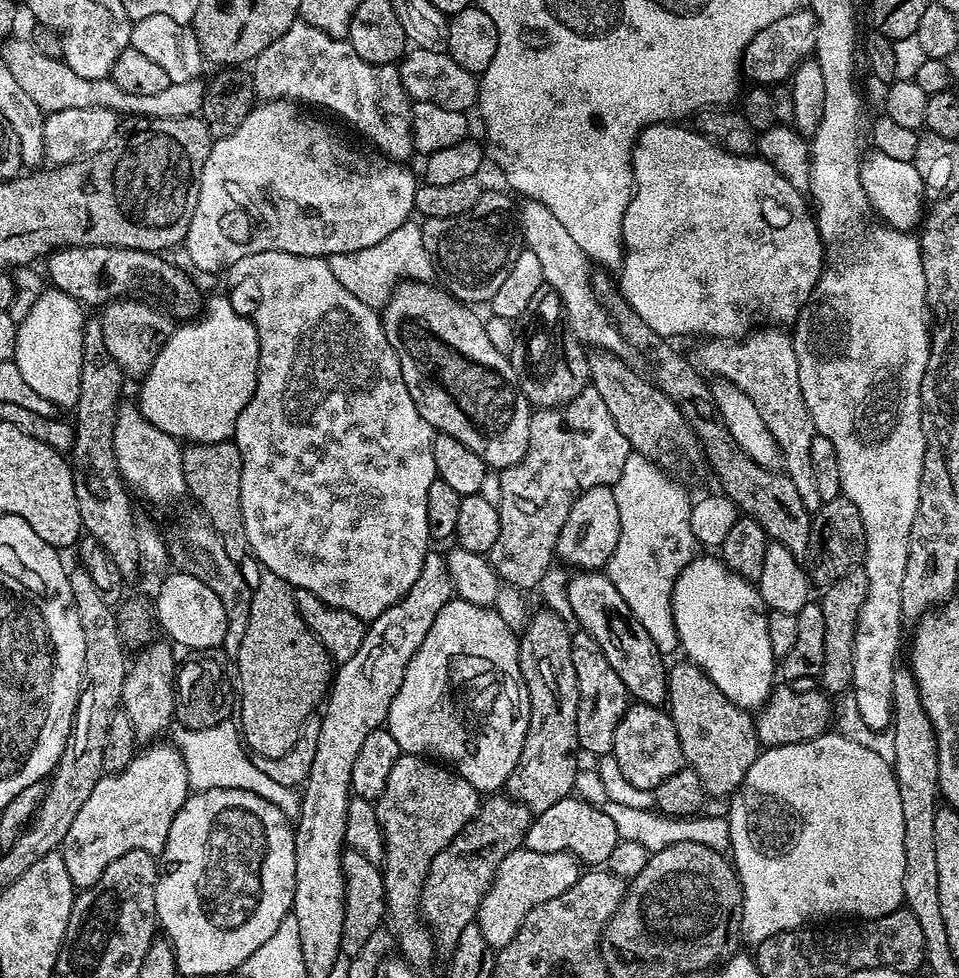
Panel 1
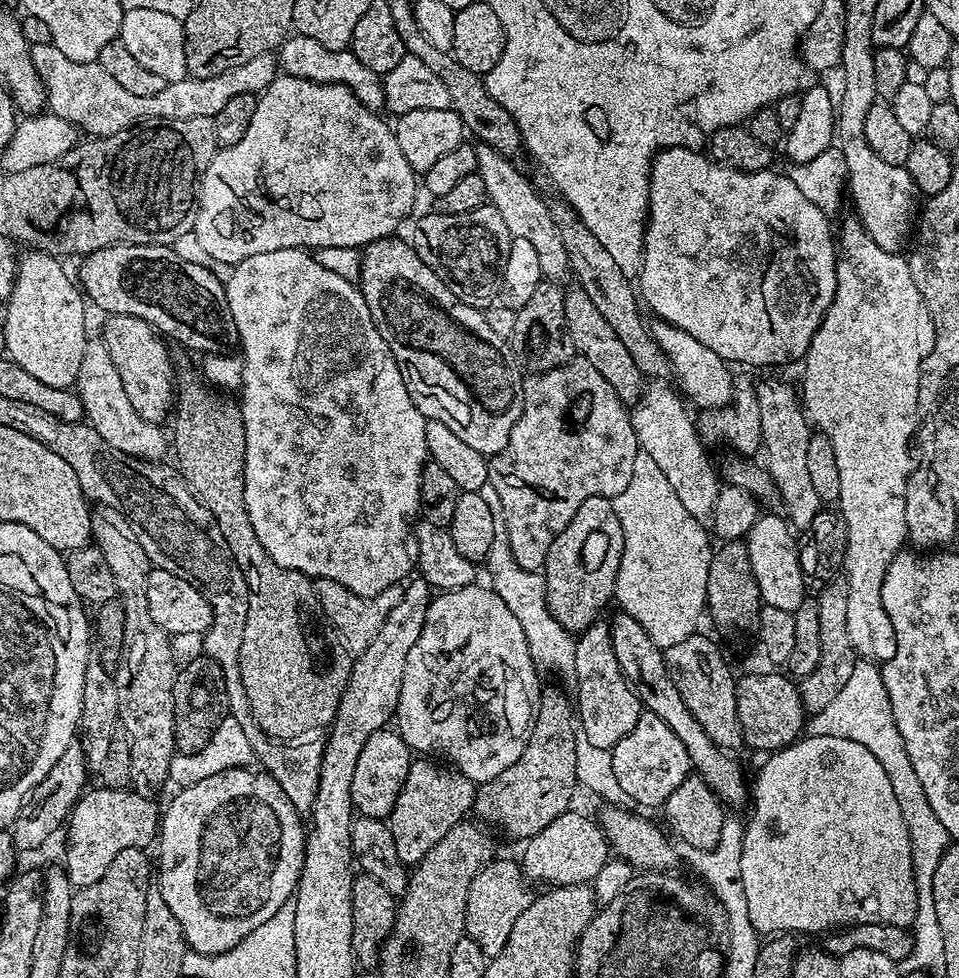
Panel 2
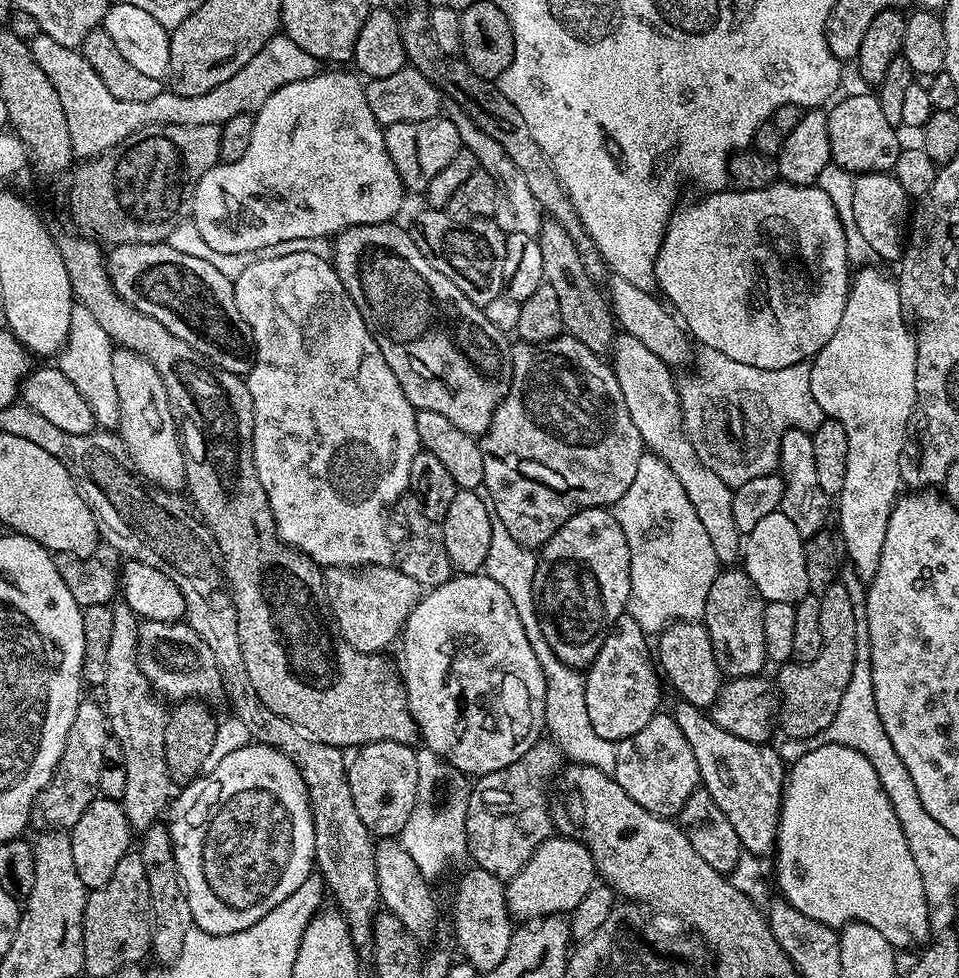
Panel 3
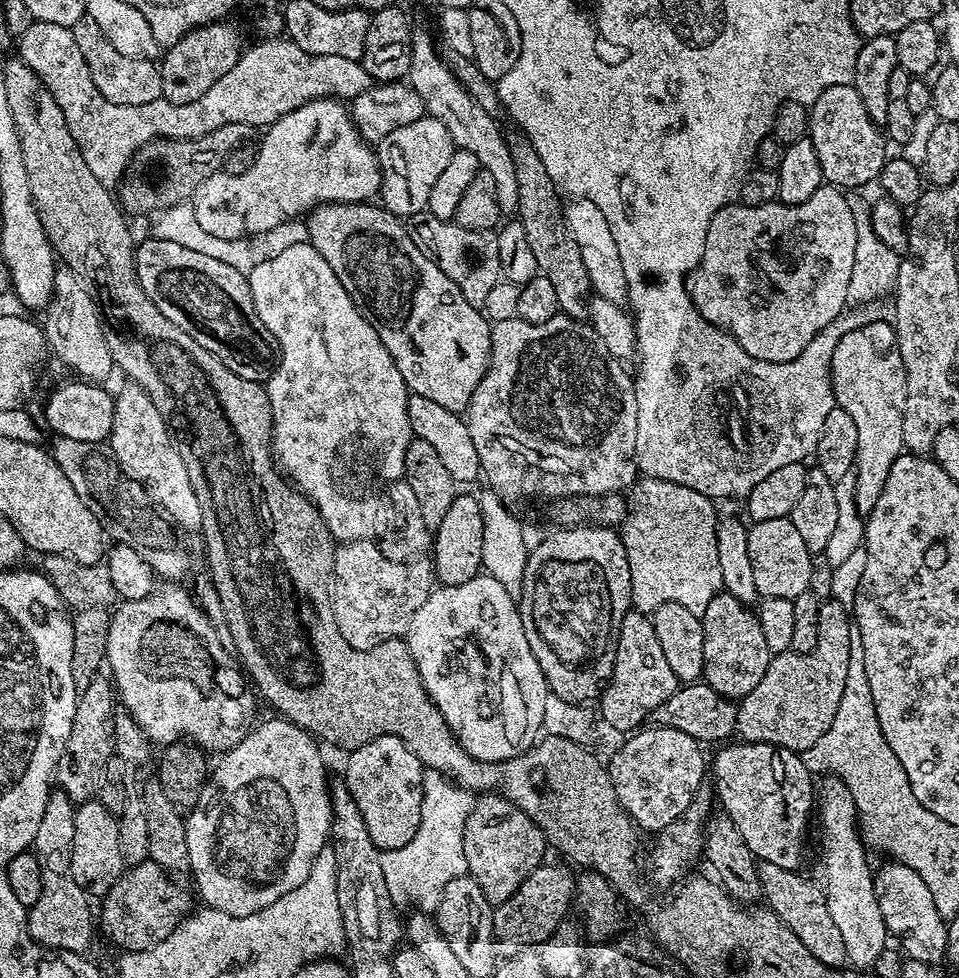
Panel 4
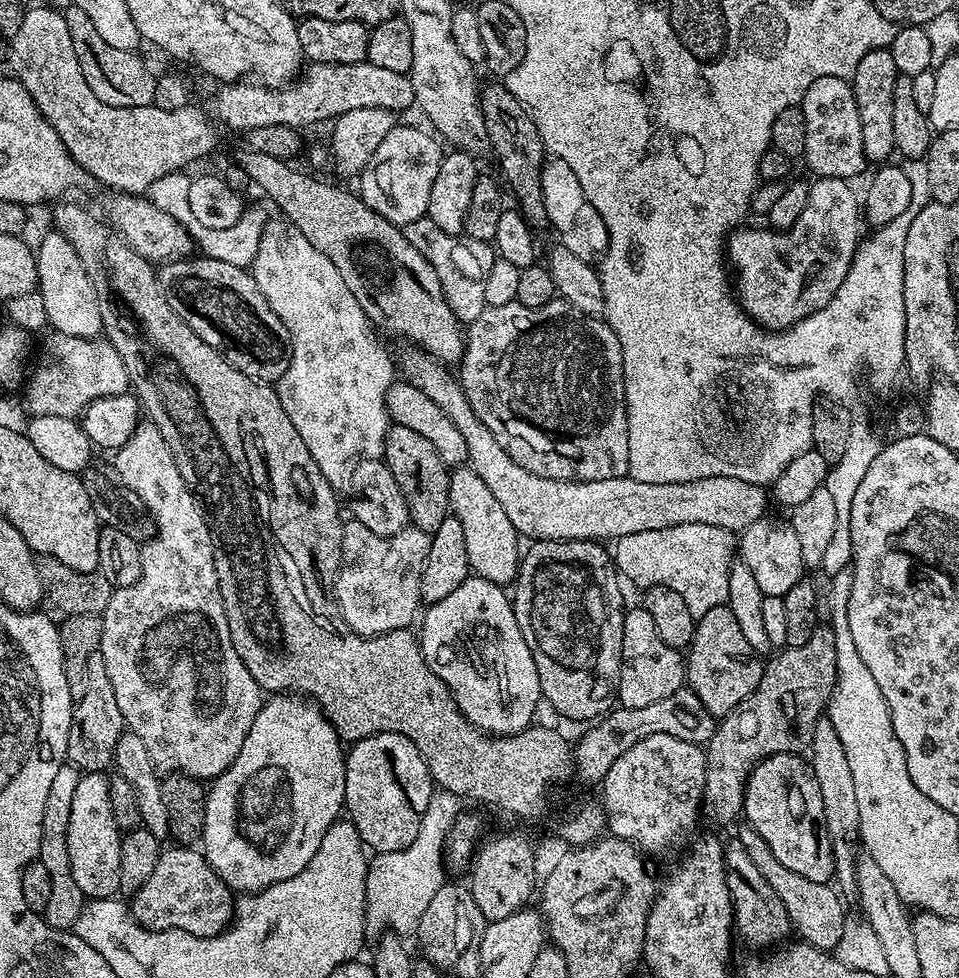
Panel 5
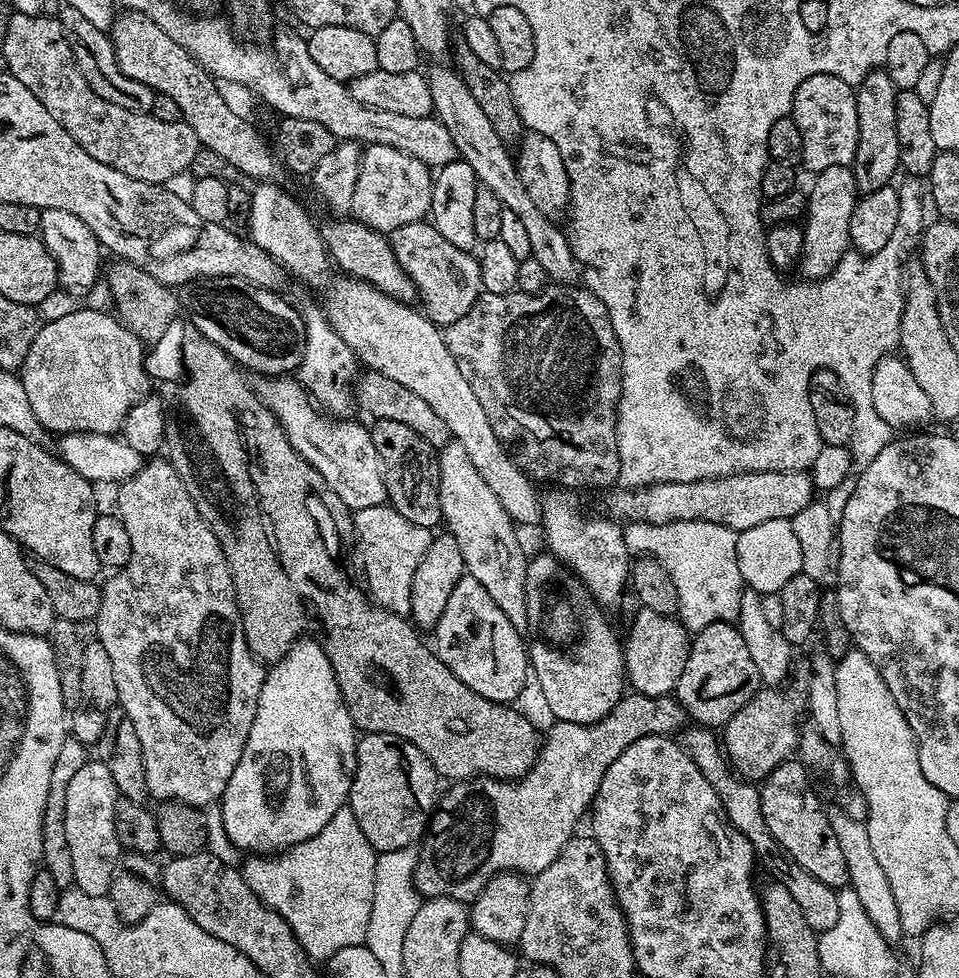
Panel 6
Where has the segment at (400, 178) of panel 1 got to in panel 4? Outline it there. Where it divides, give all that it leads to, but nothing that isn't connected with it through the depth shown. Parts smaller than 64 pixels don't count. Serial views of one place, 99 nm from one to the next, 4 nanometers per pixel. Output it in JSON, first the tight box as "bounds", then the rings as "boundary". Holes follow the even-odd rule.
{"bounds":[190,98,380,240],"boundary":[[[335,98],[311,100],[267,125],[264,134],[264,141],[255,149],[256,157],[250,170],[242,174],[215,172],[198,186],[190,205],[199,225],[208,234],[230,240],[260,235],[278,223],[311,212],[318,204],[362,204],[379,193],[380,163],[376,161],[373,145],[358,134],[347,103]]]}

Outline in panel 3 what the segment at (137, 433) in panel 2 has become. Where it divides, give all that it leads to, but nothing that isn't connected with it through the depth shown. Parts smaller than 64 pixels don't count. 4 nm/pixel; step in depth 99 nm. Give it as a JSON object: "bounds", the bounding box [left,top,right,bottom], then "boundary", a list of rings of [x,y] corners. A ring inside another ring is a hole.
{"bounds":[58,306,120,430],"boundary":[[[82,306],[73,307],[70,314],[70,330],[68,331],[68,340],[64,344],[62,351],[58,356],[58,366],[74,386],[78,386],[78,392],[86,402],[90,402],[90,410],[94,410],[94,418],[97,425],[104,430],[112,430],[120,423],[120,410],[118,408],[118,390],[114,386],[114,366],[112,365],[112,349],[114,345],[112,340],[102,330],[102,326],[94,319],[94,314]]]}

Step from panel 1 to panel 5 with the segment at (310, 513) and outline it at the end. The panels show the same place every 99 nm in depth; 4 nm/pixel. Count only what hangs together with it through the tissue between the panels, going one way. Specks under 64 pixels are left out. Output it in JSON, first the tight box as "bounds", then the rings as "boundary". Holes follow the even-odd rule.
{"bounds":[250,222,394,486],"boundary":[[[272,222],[265,229],[261,236],[260,249],[250,267],[254,282],[258,282],[258,290],[262,290],[266,302],[270,302],[270,310],[274,310],[274,314],[278,314],[278,318],[282,318],[282,326],[286,326],[288,337],[292,339],[290,366],[286,366],[286,374],[282,374],[280,379],[275,381],[274,387],[278,398],[282,402],[282,410],[286,410],[286,415],[290,418],[290,422],[294,422],[294,430],[298,430],[298,435],[301,436],[302,442],[306,442],[306,450],[310,450],[314,462],[318,462],[318,470],[322,470],[322,474],[326,479],[333,486],[336,486],[339,485],[340,476],[351,474],[352,463],[355,460],[360,460],[363,456],[369,456],[370,459],[379,461],[383,457],[384,439],[390,427],[386,394],[394,382],[392,360],[388,357],[387,350],[380,345],[380,340],[376,337],[378,332],[372,321],[364,313],[362,306],[358,306],[358,298],[354,298],[354,294],[350,294],[350,286],[346,286],[346,281],[342,279],[342,274],[338,274],[338,266],[334,266],[334,262],[330,262],[330,258],[326,258],[326,254],[322,254],[322,250],[314,250],[314,246],[310,246],[310,242],[297,228],[293,228],[287,222],[279,223]]]}

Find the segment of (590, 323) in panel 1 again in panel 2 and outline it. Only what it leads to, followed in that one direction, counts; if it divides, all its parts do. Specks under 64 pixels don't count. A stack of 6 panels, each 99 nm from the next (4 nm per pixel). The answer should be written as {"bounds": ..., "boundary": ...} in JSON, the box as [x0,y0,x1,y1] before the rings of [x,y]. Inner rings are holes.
{"bounds":[475,143,569,281],"boundary":[[[477,143],[475,145],[478,158],[477,172],[482,182],[486,182],[488,203],[495,206],[498,214],[506,221],[506,230],[512,236],[526,238],[526,242],[534,245],[538,253],[538,262],[542,265],[542,274],[549,280],[563,281],[563,276],[569,275],[568,255],[566,246],[562,244],[562,234],[554,226],[554,218],[550,218],[548,200],[536,193],[536,188],[512,165],[513,161],[500,152],[495,152],[489,144]]]}

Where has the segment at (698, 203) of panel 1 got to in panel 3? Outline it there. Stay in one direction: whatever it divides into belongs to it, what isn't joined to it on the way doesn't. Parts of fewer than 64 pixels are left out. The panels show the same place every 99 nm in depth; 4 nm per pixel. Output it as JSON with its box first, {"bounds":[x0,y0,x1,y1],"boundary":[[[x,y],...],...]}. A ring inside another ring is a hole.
{"bounds":[655,182,850,370],"boundary":[[[777,182],[762,190],[710,192],[703,199],[701,204],[688,204],[684,209],[681,207],[673,211],[672,218],[668,221],[668,229],[664,232],[664,241],[658,250],[655,287],[664,291],[663,299],[674,309],[675,315],[682,321],[683,327],[697,345],[700,343],[704,348],[718,350],[718,354],[726,354],[726,358],[734,362],[758,366],[758,370],[782,370],[786,366],[811,361],[822,350],[822,346],[826,346],[826,342],[834,338],[834,330],[838,330],[838,325],[842,323],[842,310],[846,310],[850,287],[850,259],[847,254],[844,224],[829,195],[817,186]]]}

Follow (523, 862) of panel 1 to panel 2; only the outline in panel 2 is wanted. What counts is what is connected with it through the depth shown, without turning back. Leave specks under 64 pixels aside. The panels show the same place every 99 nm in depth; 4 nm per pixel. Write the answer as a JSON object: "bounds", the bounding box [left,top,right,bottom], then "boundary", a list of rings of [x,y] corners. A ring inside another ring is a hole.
{"bounds":[464,858,534,958],"boundary":[[[493,858],[480,869],[480,873],[470,882],[470,898],[466,898],[466,922],[464,931],[474,942],[478,942],[478,950],[486,958],[497,956],[506,946],[506,938],[510,938],[510,930],[514,930],[514,922],[518,922],[518,914],[530,906],[534,899],[529,881],[526,879],[521,865],[512,860]]]}

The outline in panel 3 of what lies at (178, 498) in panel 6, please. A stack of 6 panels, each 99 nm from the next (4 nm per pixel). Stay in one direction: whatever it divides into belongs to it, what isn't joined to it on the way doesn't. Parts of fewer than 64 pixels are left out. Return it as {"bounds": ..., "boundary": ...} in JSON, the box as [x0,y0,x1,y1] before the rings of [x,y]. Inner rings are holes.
{"bounds":[112,346,225,702],"boundary":[[[119,346],[112,349],[112,365],[120,410],[118,435],[124,444],[124,452],[145,481],[165,493],[179,493],[186,484],[184,448],[180,444],[176,414],[168,401],[166,386],[162,386],[162,374],[158,374],[142,354]],[[145,620],[139,625],[140,633],[136,643],[136,657],[142,674],[152,684],[152,691],[165,701],[203,700],[213,702],[225,695],[224,680],[220,676],[220,667],[210,654],[210,646],[192,629],[191,623],[158,622]]]}

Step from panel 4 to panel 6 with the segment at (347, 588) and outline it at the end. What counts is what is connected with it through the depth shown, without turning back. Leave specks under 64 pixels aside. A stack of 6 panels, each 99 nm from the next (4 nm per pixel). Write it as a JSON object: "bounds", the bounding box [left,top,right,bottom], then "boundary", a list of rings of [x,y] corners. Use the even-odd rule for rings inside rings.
{"bounds":[352,503,433,617],"boundary":[[[387,503],[366,506],[366,510],[352,512],[354,540],[360,543],[360,560],[364,563],[363,587],[367,595],[387,612],[407,617],[410,613],[410,582],[414,570],[432,545],[433,533],[422,526],[414,526]]]}

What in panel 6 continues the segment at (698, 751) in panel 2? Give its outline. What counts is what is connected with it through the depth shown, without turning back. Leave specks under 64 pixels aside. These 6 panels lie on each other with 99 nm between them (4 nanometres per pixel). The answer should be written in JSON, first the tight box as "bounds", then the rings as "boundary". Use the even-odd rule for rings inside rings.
{"bounds":[760,758,848,889],"boundary":[[[796,758],[785,760],[771,772],[760,788],[760,801],[766,818],[766,826],[770,826],[770,834],[780,843],[780,847],[788,853],[789,858],[806,874],[814,874],[818,882],[826,882],[826,886],[842,889],[848,884],[846,857],[838,847],[838,837],[830,830],[830,822],[826,804],[820,801],[818,793],[812,789],[809,769]]]}

